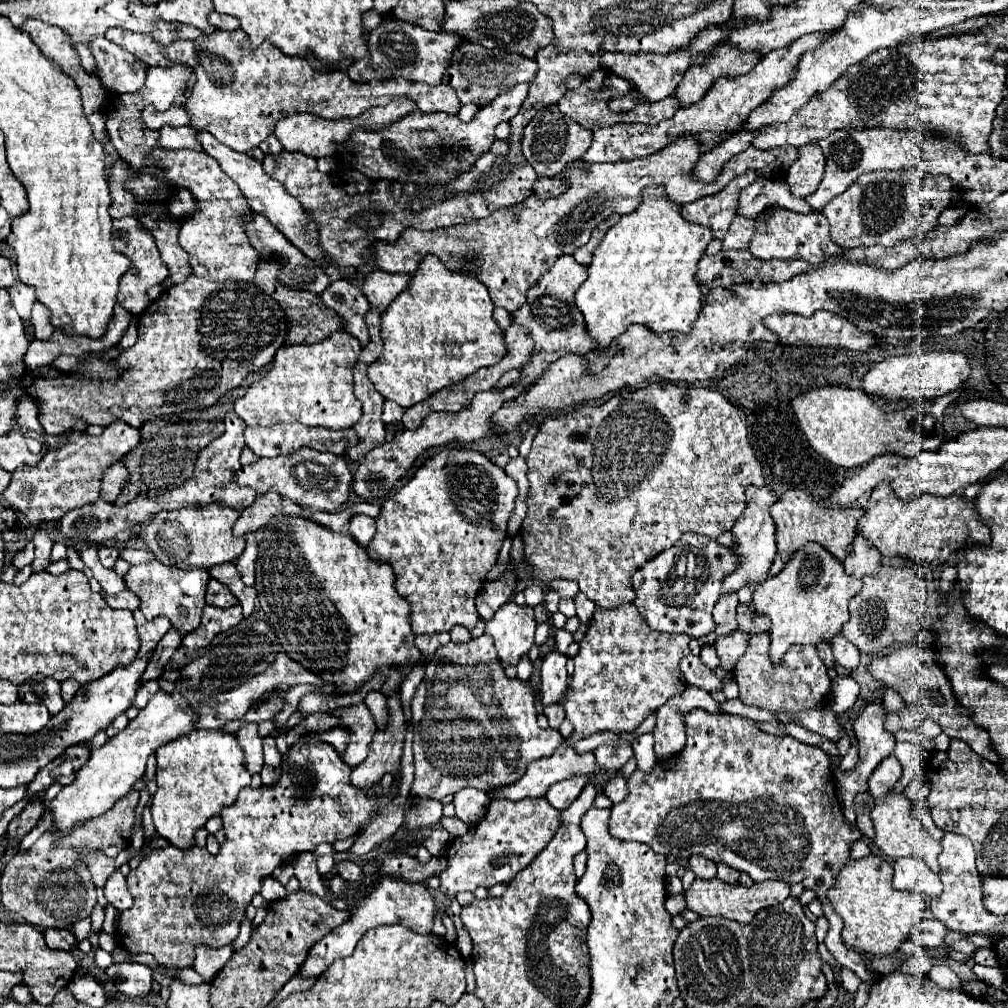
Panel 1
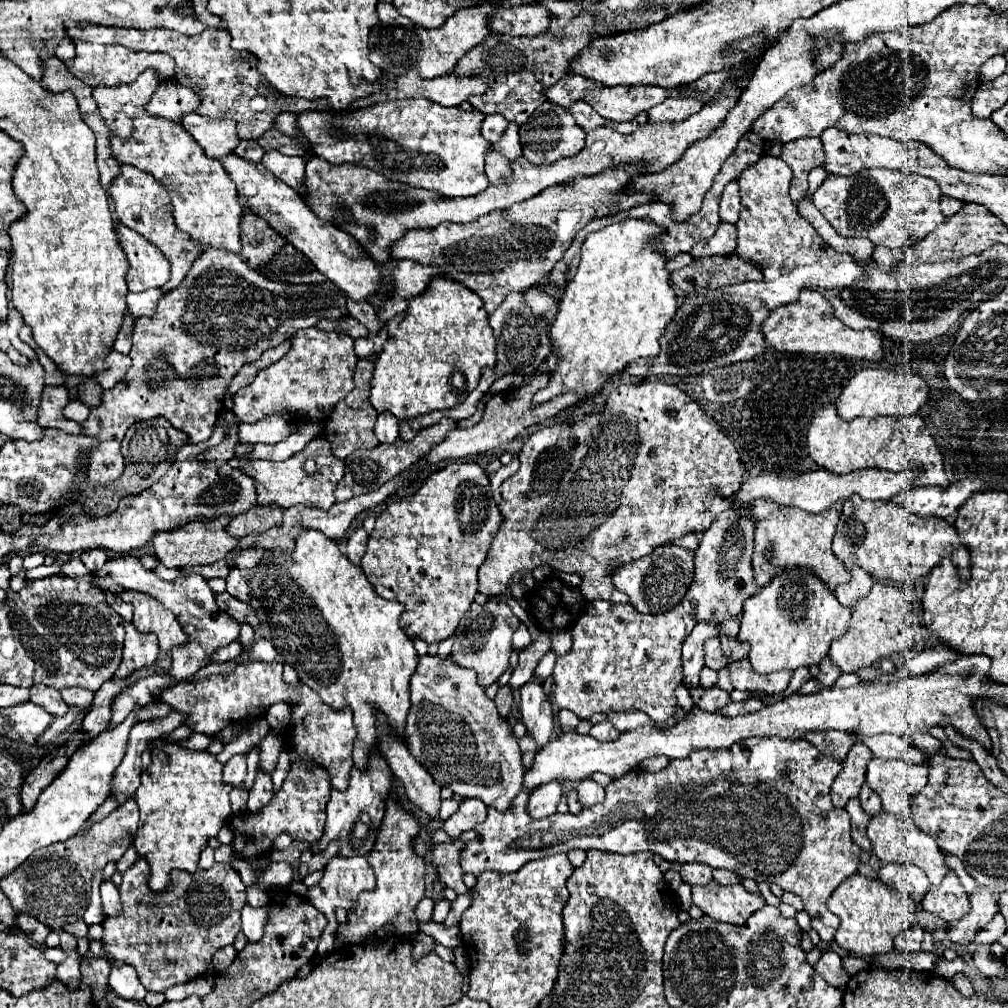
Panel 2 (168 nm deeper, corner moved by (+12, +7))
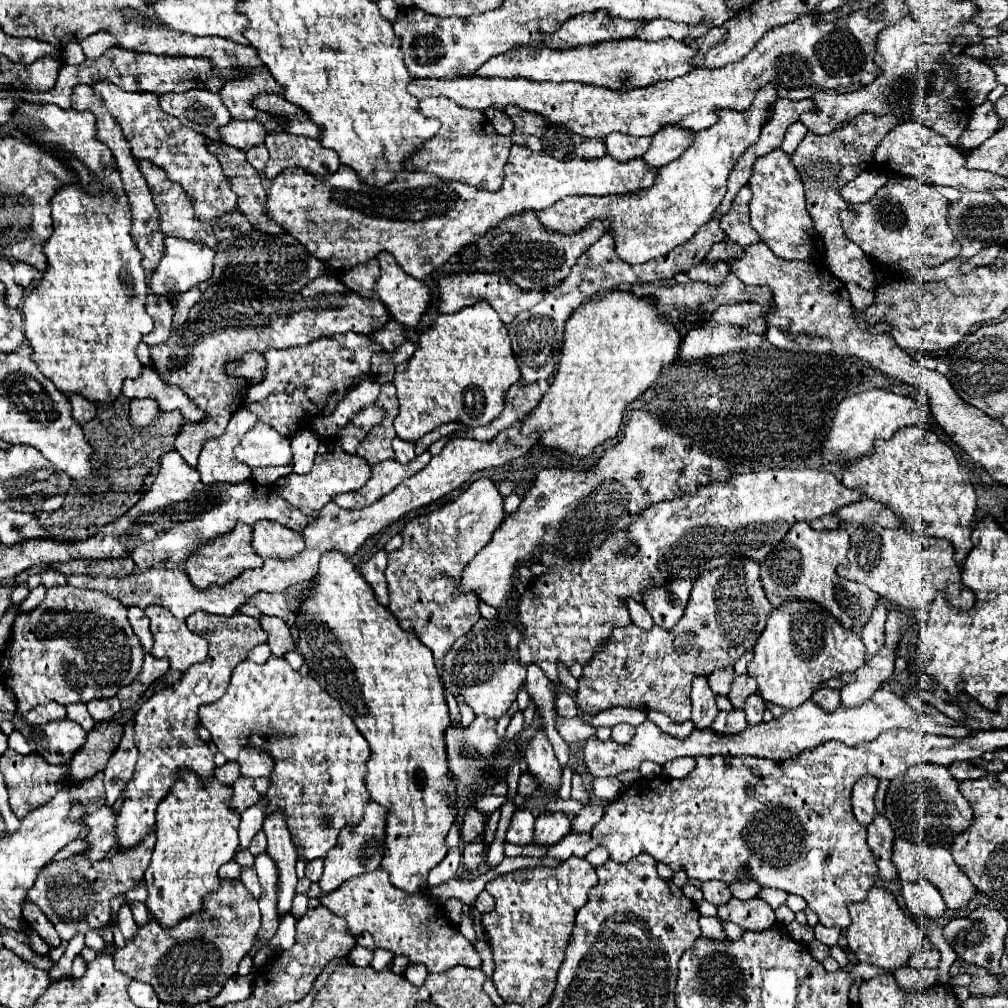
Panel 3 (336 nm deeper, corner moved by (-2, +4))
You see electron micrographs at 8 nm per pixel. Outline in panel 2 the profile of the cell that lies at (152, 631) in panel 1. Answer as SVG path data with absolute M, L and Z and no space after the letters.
M132 622L124 624L126 628L126 640L124 640L124 656L122 664L118 668L118 678L130 676L134 670L140 670L144 666L150 666L158 658L158 642L154 634L138 634Z

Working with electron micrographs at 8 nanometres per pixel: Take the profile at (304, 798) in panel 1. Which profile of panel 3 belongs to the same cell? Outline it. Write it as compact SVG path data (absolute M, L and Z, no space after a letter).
M222 879L220 889L204 897L202 911L168 929L150 917L124 947L112 945L114 967L132 979L150 983L164 1003L202 1003L216 997L224 981L238 971L238 963L252 949L258 929L258 901L240 879Z

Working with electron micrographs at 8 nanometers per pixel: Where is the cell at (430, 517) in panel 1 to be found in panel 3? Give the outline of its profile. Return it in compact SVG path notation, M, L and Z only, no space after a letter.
M480 477L454 501L444 503L432 513L408 519L402 529L402 547L388 553L388 567L384 571L390 595L388 607L404 629L414 629L418 639L434 653L436 661L480 619L480 599L460 589L462 571L488 545L504 515L504 499L496 483Z

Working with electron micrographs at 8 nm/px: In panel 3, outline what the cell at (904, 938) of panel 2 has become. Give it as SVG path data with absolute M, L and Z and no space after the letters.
M930 947L930 949L920 949L916 951L912 957L910 957L910 965L916 967L916 969L930 969L930 967L936 967L940 961L940 951Z

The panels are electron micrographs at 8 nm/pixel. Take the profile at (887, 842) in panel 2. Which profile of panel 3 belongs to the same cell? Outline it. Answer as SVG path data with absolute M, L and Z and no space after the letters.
M896 837L894 839L894 853L892 853L892 863L896 865L898 877L902 881L930 881L934 887L938 887L938 891L944 897L944 903L948 909L962 909L970 903L970 899L974 897L976 889L974 885L968 881L966 873L956 865L956 861L952 861L952 855L948 853L948 849L944 845L922 845L922 843L912 843L906 839Z

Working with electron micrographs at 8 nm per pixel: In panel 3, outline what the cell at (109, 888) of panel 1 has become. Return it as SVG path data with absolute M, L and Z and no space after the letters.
M124 903L124 905L120 907L120 911L118 911L118 925L120 925L120 929L122 929L124 939L132 939L134 933L138 931L138 925L136 925L136 921L134 921L134 915L132 915L132 911L130 911L130 907L128 907L126 903Z

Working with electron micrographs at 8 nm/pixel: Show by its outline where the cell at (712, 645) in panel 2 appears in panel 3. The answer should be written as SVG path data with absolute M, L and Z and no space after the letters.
M732 665L712 671L712 675L708 677L708 681L710 681L710 687L712 687L714 695L728 695L732 677L734 677L734 667Z

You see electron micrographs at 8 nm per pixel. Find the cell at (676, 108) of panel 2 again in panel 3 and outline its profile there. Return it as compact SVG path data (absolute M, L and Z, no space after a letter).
M664 125L660 133L654 135L650 149L644 153L644 159L656 167L668 165L692 145L694 135L696 133L692 133L692 129L680 125Z

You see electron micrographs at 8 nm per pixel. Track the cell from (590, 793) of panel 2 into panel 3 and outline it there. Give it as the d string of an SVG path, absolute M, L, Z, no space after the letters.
M596 803L586 805L586 807L582 807L582 811L574 817L572 829L580 831L580 833L586 833L586 829L594 827L594 825L602 819L602 815L604 815L604 807L602 807L602 805L596 805Z

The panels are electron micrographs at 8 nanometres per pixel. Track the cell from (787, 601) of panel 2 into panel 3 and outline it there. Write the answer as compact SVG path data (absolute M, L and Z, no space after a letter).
M790 599L770 613L754 645L754 659L748 663L748 671L756 677L758 693L764 701L796 707L810 699L816 683L838 673L852 673L862 663L864 643L856 629L846 629L816 601Z

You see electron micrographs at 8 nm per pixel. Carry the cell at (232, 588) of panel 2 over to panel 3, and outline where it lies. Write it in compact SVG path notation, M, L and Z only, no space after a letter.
M254 593L246 599L248 605L254 605L258 607L264 615L276 615L284 621L288 621L288 609L286 609L286 601L284 601L284 595L282 593Z

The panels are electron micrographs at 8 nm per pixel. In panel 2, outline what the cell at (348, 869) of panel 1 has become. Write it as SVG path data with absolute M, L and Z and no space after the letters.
M334 856L326 864L322 880L316 886L312 886L308 890L308 894L306 894L306 898L310 900L310 904L314 904L314 908L320 910L326 916L326 920L328 920L328 926L326 926L326 930L320 936L318 958L326 958L326 954L330 954L334 950L334 938L336 938L336 932L338 932L336 910L338 908L342 908L346 912L354 910L358 894L364 892L364 890L374 890L374 886L376 886L376 878L374 878L374 872L372 872L372 868L370 868L370 864L368 864L368 860L364 856L358 856L358 858L340 858L340 856Z

